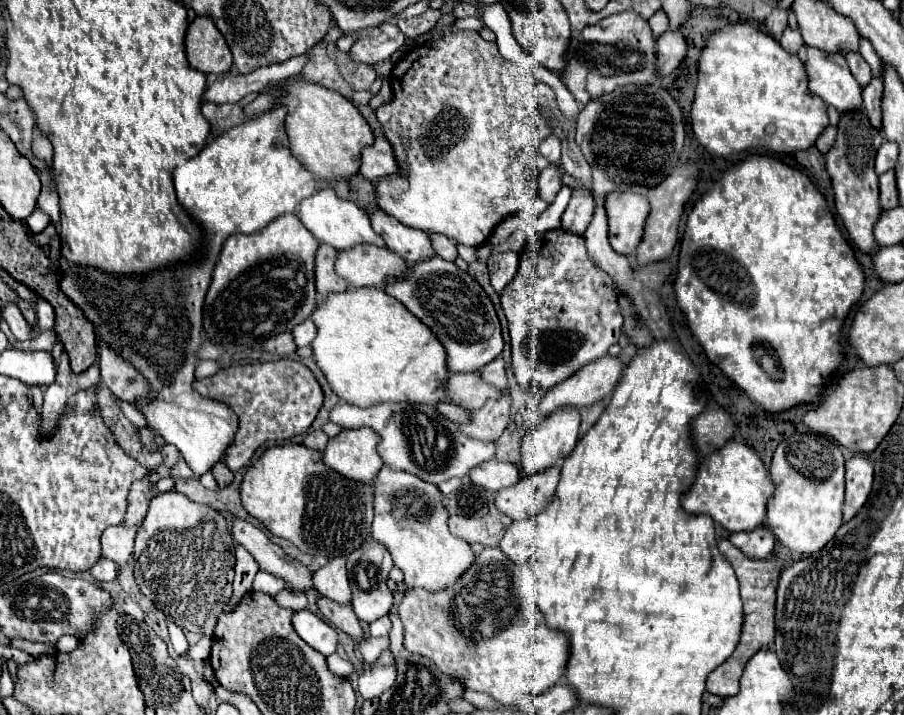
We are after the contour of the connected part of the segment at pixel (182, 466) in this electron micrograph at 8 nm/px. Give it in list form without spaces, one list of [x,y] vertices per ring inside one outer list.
[[[183,458],[180,459],[179,463],[175,466],[175,469],[171,471],[171,476],[175,479],[180,478],[192,478],[192,479],[199,479],[199,476],[195,475],[190,467],[187,465]]]

